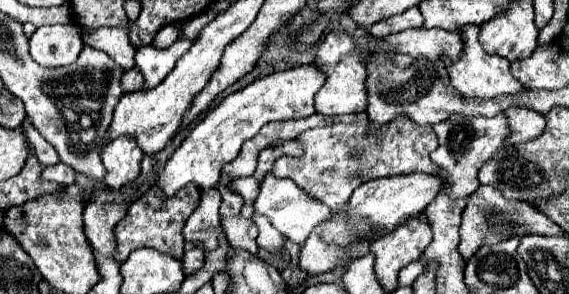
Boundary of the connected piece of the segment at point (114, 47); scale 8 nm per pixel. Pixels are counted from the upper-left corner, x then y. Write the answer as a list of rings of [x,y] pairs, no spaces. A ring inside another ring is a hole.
[[[127,27],[83,29],[81,39],[89,47],[105,51],[123,69],[131,69],[135,65],[135,51],[137,49],[129,41],[129,29]]]

